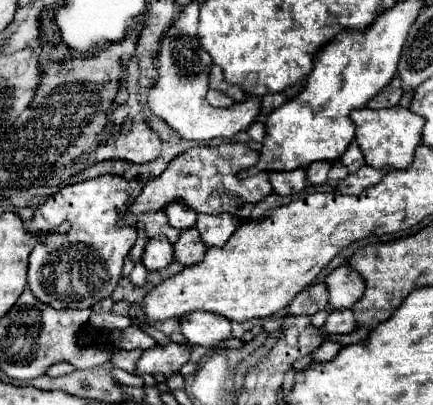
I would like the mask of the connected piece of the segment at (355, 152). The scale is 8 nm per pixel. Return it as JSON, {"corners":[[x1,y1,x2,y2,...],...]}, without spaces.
{"corners":[[352,142,352,144,348,146,348,150,342,154,340,162,348,168,348,172,350,172,350,174,352,174,352,172,356,172,360,166,364,166,364,156,360,154,360,148,356,146,356,142]]}

